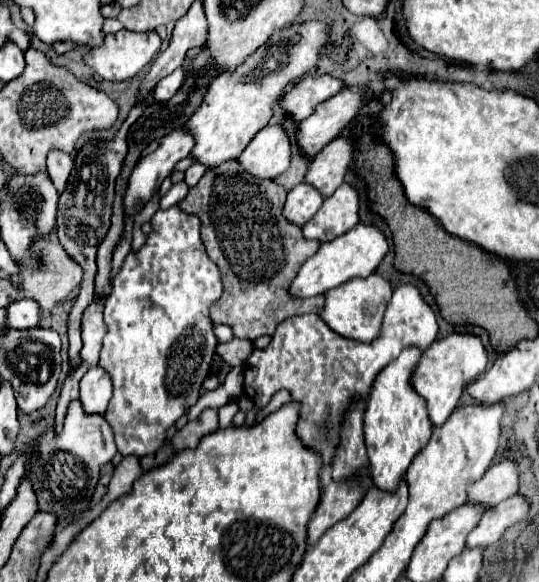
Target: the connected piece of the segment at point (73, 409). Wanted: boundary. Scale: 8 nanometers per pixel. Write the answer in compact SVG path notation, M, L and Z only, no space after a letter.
M70 401L64 417L62 431L56 433L56 425L48 425L46 433L38 437L38 457L32 463L30 479L38 499L38 511L46 511L58 517L62 523L68 517L78 517L90 505L98 479L100 465L108 463L116 455L114 435L102 415L84 415L78 401Z

